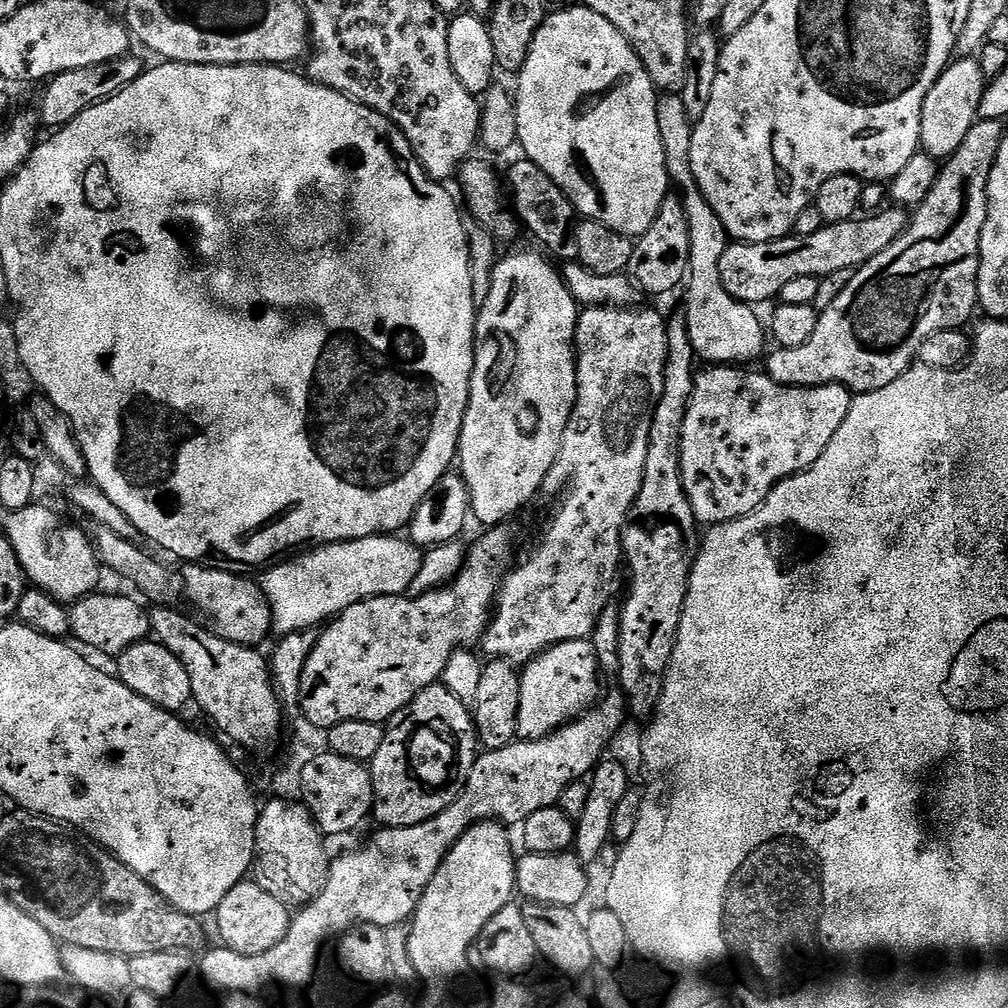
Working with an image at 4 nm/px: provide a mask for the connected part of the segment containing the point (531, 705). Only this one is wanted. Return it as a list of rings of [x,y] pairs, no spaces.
[[[591,639],[570,640],[551,644],[545,652],[539,652],[533,660],[523,665],[520,674],[522,694],[518,694],[518,730],[517,737],[522,740],[537,740],[550,735],[555,728],[561,728],[569,720],[576,719],[582,712],[588,711],[597,703],[601,695],[600,676],[602,669]]]

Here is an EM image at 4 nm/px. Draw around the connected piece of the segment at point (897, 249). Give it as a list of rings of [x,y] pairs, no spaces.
[[[977,119],[976,124],[970,130],[970,134],[966,134],[962,146],[958,146],[954,155],[947,157],[946,163],[940,169],[940,176],[934,182],[928,197],[911,213],[904,233],[893,244],[886,246],[886,250],[882,250],[882,254],[870,258],[870,262],[861,264],[847,277],[847,279],[849,278],[848,285],[825,308],[822,308],[818,318],[818,326],[814,326],[814,334],[810,334],[808,341],[804,344],[780,346],[777,347],[780,348],[777,352],[770,353],[771,351],[769,351],[767,353],[767,356],[769,356],[766,375],[774,383],[791,388],[811,388],[818,384],[843,384],[845,388],[856,394],[873,392],[890,382],[894,382],[903,372],[907,372],[909,368],[913,367],[914,361],[919,357],[922,342],[926,342],[926,338],[930,338],[930,334],[938,334],[938,330],[963,329],[965,327],[964,323],[971,318],[972,311],[977,311],[978,308],[976,287],[978,286],[982,226],[988,217],[988,179],[992,173],[992,164],[996,161],[996,151],[1000,148],[1000,140],[1006,134],[1004,127],[1006,127],[1006,124],[1003,120]]]

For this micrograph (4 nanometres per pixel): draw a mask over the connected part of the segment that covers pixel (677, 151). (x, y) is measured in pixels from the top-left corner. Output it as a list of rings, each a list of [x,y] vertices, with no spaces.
[[[668,94],[658,106],[658,128],[662,130],[662,146],[666,154],[668,179],[676,184],[679,195],[684,201],[686,218],[690,226],[690,248],[686,277],[688,286],[688,333],[697,357],[712,366],[740,366],[744,360],[752,360],[760,351],[763,353],[766,328],[760,325],[756,317],[757,309],[750,304],[743,304],[726,290],[720,277],[722,254],[726,254],[730,237],[722,218],[714,214],[714,206],[706,202],[702,190],[696,184],[694,170],[690,166],[690,142],[694,117],[688,113],[679,95]]]

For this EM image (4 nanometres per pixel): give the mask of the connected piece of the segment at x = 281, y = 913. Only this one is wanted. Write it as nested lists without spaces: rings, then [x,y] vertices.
[[[241,882],[222,898],[217,906],[214,919],[216,928],[220,931],[219,943],[231,952],[243,956],[268,956],[275,953],[278,942],[286,938],[286,930],[290,926],[292,916],[289,905],[278,902],[274,894],[266,894],[262,886],[254,882]]]

